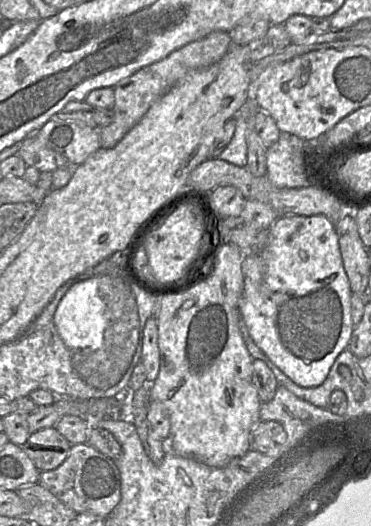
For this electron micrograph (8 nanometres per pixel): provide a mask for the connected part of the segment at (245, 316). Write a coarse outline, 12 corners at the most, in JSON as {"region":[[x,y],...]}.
{"region":[[279,216],[239,313],[297,385],[354,329],[333,221]]}

